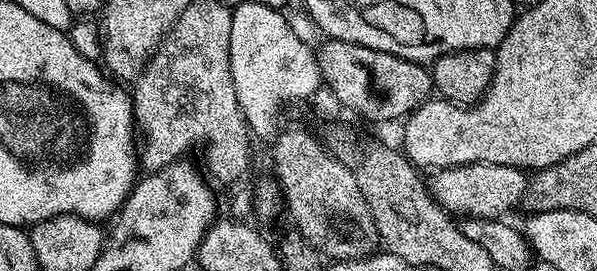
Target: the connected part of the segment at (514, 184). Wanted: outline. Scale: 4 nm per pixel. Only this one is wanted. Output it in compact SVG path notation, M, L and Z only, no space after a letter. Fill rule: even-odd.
M490 163L450 167L439 170L433 177L436 178L430 181L430 192L436 204L448 210L449 214L461 213L461 218L482 219L489 223L503 218L503 213L519 206L529 180L525 170Z

